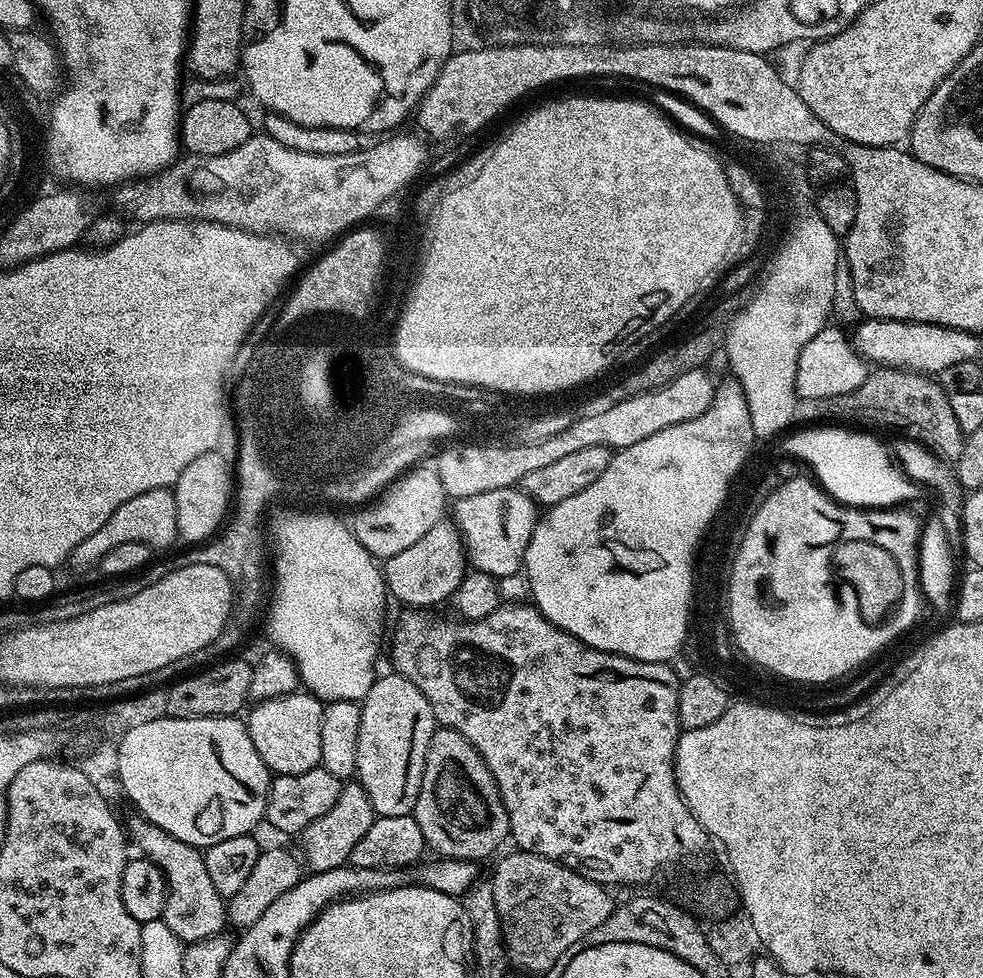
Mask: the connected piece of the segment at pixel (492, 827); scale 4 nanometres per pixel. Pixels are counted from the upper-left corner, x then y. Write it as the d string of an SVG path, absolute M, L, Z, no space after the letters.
M437 727L436 733L430 738L430 746L426 746L426 766L422 770L422 786L418 790L416 804L411 815L415 816L422 838L429 849L436 851L435 855L450 860L471 860L481 862L503 840L510 836L506 806L500 797L498 786L494 782L494 774L486 766L482 754L470 746L470 742L458 730Z

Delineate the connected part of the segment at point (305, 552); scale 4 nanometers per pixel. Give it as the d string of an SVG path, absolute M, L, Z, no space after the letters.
M288 512L280 521L276 524L276 585L274 583L270 588L270 603L266 608L266 618L268 614L268 636L273 640L275 647L287 654L287 656L294 661L296 664L296 669L300 675L301 685L307 691L311 692L312 695L317 696L321 702L327 702L330 700L354 700L357 702L363 701L364 695L370 690L370 686L376 681L378 675L378 669L376 669L376 655L380 652L380 639L384 636L384 607L390 604L390 597L388 594L388 589L384 583L384 573L382 571L381 565L378 563L375 556L371 556L366 550L366 546L362 546L362 542L358 542L358 538L354 538L351 527L347 523L344 524L336 516L331 516L328 512Z

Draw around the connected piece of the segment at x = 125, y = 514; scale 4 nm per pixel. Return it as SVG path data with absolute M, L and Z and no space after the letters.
M159 488L158 490L146 490L146 494L138 494L138 498L130 498L130 502L122 502L114 514L100 527L86 538L72 551L70 565L76 572L88 572L91 568L95 569L99 565L100 559L114 546L122 546L126 542L138 542L146 544L153 550L168 548L172 543L177 543L178 537L178 506L176 505L175 491Z

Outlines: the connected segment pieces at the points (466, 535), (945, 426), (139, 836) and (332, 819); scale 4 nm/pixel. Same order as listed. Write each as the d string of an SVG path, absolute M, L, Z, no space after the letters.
M519 487L503 488L502 490L486 490L486 494L474 494L470 498L456 500L456 516L454 523L460 531L466 545L466 560L475 571L485 572L497 578L512 576L524 567L526 546L530 546L530 538L536 529L538 505Z
M876 366L868 372L866 382L862 382L858 390L854 390L851 396L843 397L842 404L848 408L881 408L892 416L901 416L908 420L914 431L920 432L916 433L920 443L935 456L949 462L962 458L966 434L958 426L958 418L954 418L954 410L950 410L950 402L946 402L942 386L931 375L908 372L904 368Z
M132 814L126 820L126 832L131 843L135 847L137 844L144 851L141 853L161 868L168 881L168 901L162 917L164 924L170 926L185 945L221 935L226 928L226 900L214 890L214 881L206 870L204 852L174 838L174 834L154 826L139 814Z
M348 782L341 787L338 802L322 814L322 818L314 818L310 826L306 826L298 833L300 840L299 851L305 865L309 864L312 872L325 872L335 868L345 867L351 861L354 854L354 846L362 839L362 834L370 830L375 822L377 814L370 804L370 798L363 785L359 782Z

